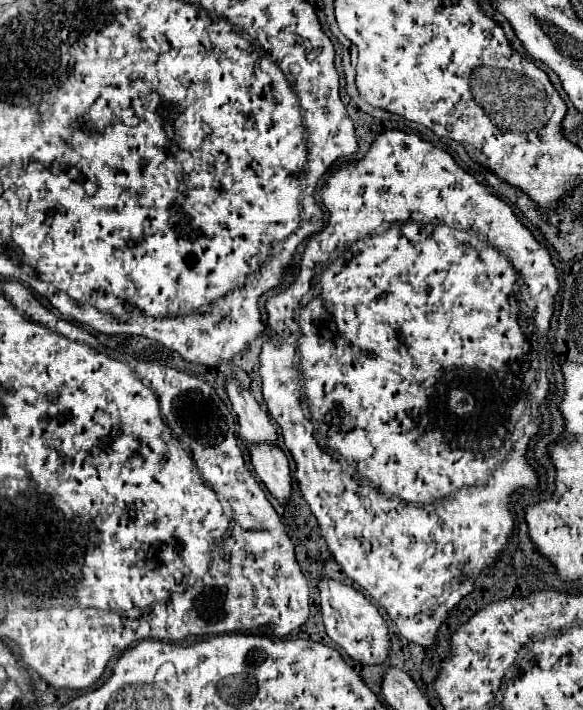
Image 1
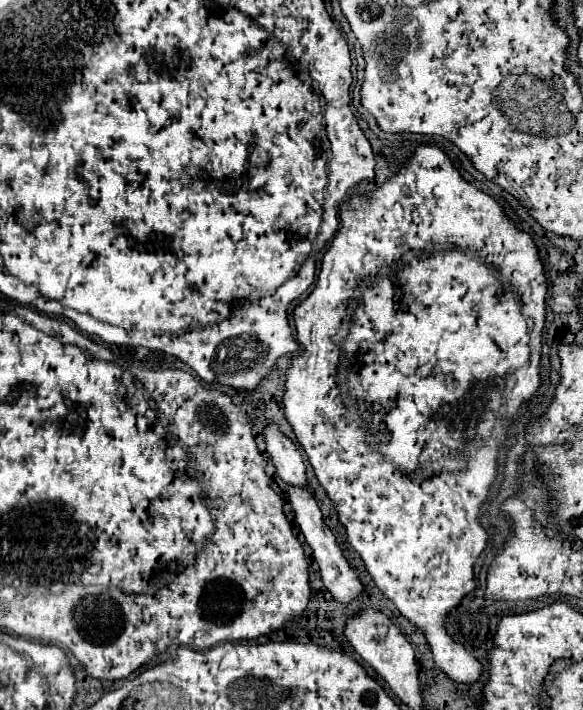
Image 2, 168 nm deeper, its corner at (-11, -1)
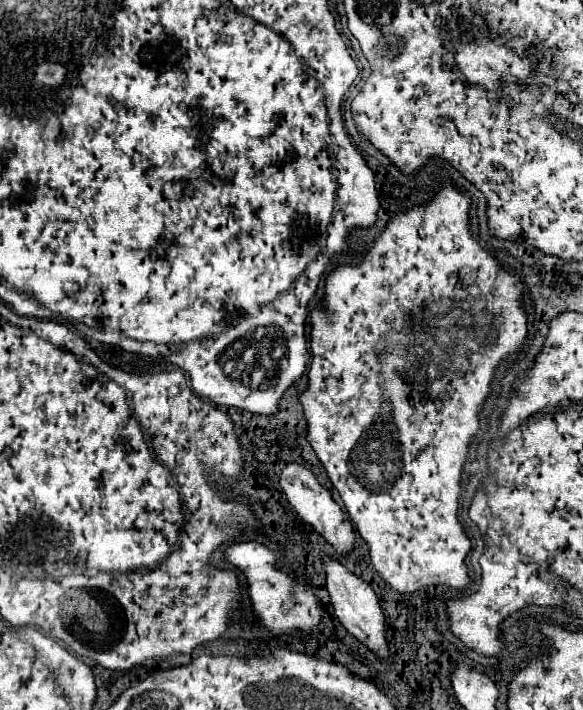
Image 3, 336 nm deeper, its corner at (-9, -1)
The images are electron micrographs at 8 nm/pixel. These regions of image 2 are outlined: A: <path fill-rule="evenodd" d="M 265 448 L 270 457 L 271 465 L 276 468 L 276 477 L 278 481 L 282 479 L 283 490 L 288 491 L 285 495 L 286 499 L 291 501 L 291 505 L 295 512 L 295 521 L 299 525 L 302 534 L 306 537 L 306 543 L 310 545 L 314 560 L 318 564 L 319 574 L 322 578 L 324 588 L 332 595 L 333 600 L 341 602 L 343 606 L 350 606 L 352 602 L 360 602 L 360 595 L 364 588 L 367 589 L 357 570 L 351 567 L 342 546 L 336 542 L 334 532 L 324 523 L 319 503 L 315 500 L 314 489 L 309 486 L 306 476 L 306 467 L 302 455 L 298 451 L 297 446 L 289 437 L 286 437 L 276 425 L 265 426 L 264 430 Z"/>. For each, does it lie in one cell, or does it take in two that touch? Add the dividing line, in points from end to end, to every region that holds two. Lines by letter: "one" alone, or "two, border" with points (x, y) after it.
A: two, border (283, 485), (289, 484), (304, 488), (313, 496)

